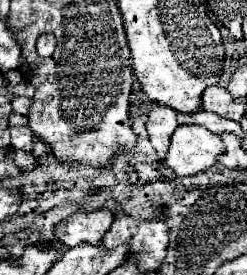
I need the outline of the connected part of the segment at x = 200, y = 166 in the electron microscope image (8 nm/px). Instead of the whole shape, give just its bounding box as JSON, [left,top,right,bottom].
[161,125,223,175]

